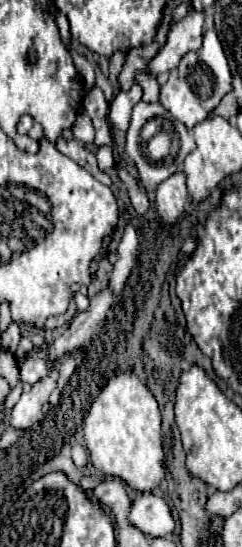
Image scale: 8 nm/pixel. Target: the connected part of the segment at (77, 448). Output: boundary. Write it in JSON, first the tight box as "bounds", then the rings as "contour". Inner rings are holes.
{"bounds":[71,442,87,468],"contour":[[[73,442],[73,444],[71,444],[71,454],[73,454],[73,462],[75,462],[79,468],[83,468],[83,466],[87,464],[87,450],[85,450],[81,444]]]}

